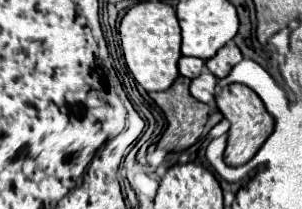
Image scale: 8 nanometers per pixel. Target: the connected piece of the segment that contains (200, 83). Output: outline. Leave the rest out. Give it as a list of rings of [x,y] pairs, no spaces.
[[[205,67],[199,77],[191,81],[191,95],[207,105],[215,103],[215,87],[217,87],[217,77]]]

